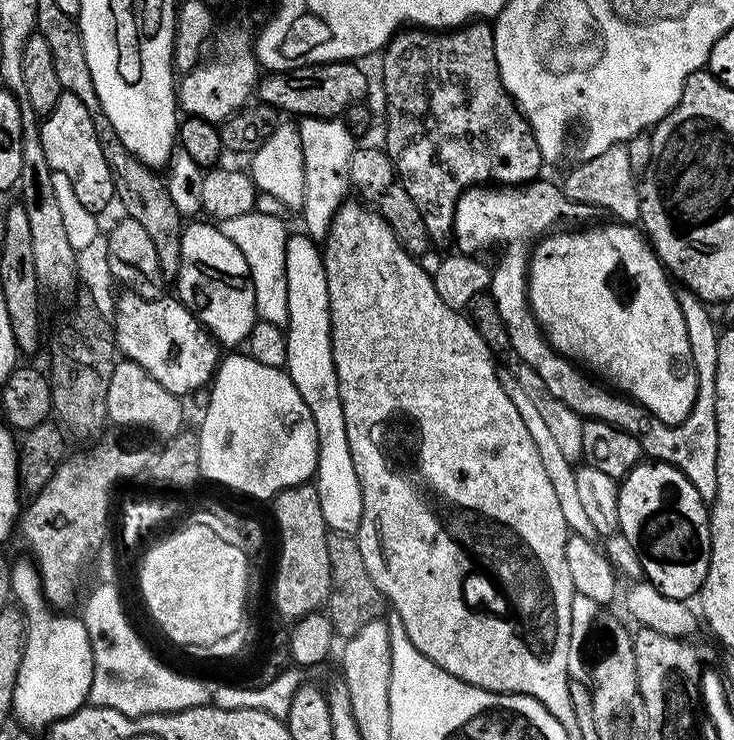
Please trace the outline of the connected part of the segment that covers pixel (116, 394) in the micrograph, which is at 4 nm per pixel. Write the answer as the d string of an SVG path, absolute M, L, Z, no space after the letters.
M117 359L114 374L110 374L110 390L106 390L106 410L109 421L120 428L145 428L156 436L171 438L185 427L181 397L170 394L159 382L154 382L142 366L133 360Z

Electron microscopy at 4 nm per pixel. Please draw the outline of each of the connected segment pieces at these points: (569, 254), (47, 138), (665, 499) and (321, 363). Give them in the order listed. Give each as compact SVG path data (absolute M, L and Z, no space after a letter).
M623 222L608 223L612 224L597 223L595 226L584 226L579 230L556 230L545 235L530 252L528 261L528 303L532 315L535 316L540 330L544 334L544 339L552 345L554 351L559 352L561 356L568 357L569 360L583 366L585 369L593 368L593 370L588 370L595 373L597 377L605 376L605 378L600 378L607 381L609 385L617 384L621 388L619 391L627 394L633 401L643 407L645 413L651 414L664 424L675 426L682 423L690 414L694 406L696 392L694 360L691 358L690 341L687 338L686 319L682 316L682 307L678 304L676 296L678 292L676 288L672 289L674 284L669 273L657 258L656 251L652 249L652 245L648 243L639 227Z
M61 91L54 110L39 121L42 150L46 153L46 162L53 172L66 174L70 178L70 186L74 186L74 194L78 194L78 202L86 206L86 210L97 214L108 203L113 203L116 187L110 174L110 166L106 166L106 154L102 154L102 142L98 142L96 133L96 116L93 109L87 108L72 92Z
M642 462L630 474L619 481L620 507L619 535L624 536L640 559L641 573L647 583L652 584L666 598L691 601L699 593L706 582L706 574L710 570L710 554L712 553L712 521L710 508L700 497L698 490L687 477L674 465L659 462Z
M289 235L286 242L286 337L288 377L298 386L302 402L310 406L320 453L316 463L314 487L322 506L322 518L329 532L355 534L362 522L362 486L354 470L354 458L346 438L342 398L332 353L330 290L326 282L324 253L308 236Z

